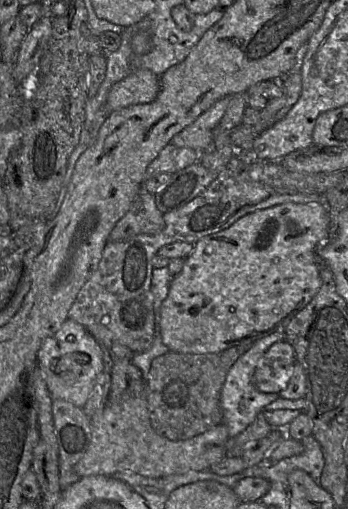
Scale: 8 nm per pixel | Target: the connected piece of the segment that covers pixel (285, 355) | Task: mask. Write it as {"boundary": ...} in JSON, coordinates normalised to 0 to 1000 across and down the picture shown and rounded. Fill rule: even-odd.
{"boundary":[[[822,668],[787,674],[741,707],[736,762],[756,772],[802,772],[825,758],[848,711],[848,688]]]}

